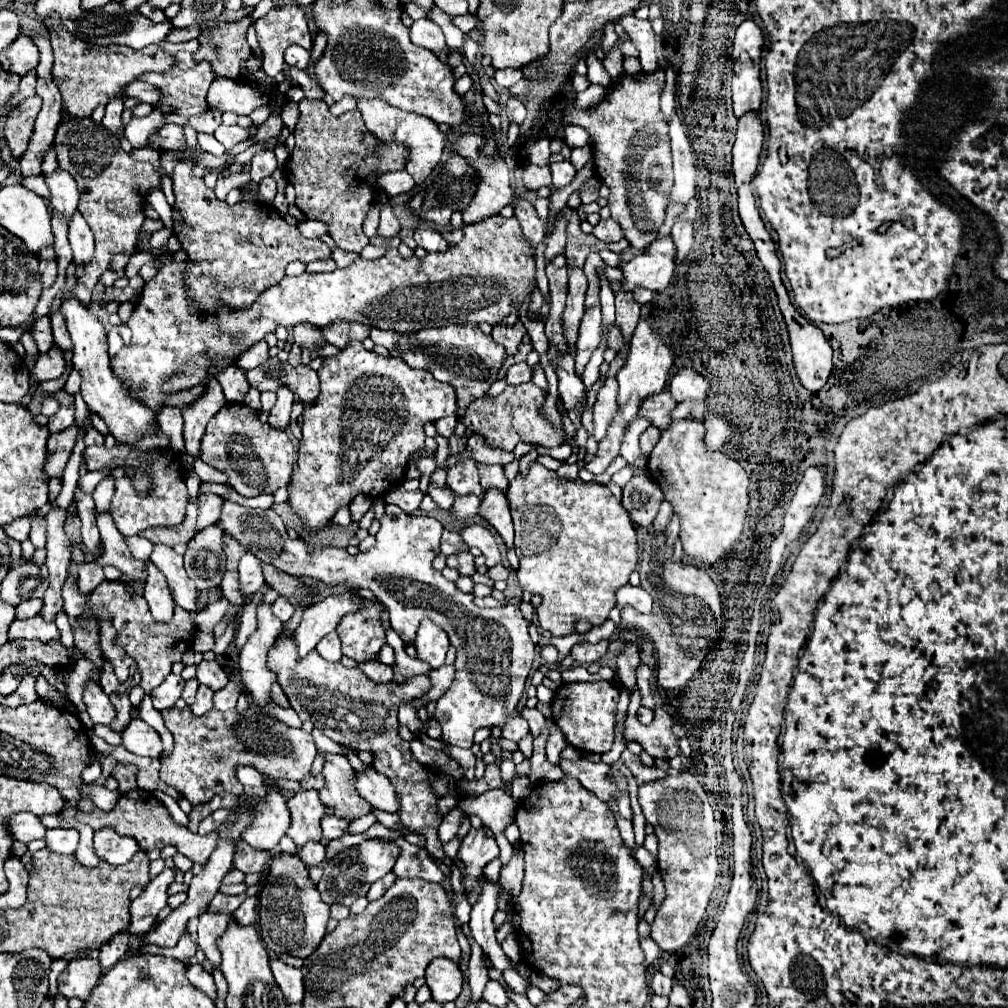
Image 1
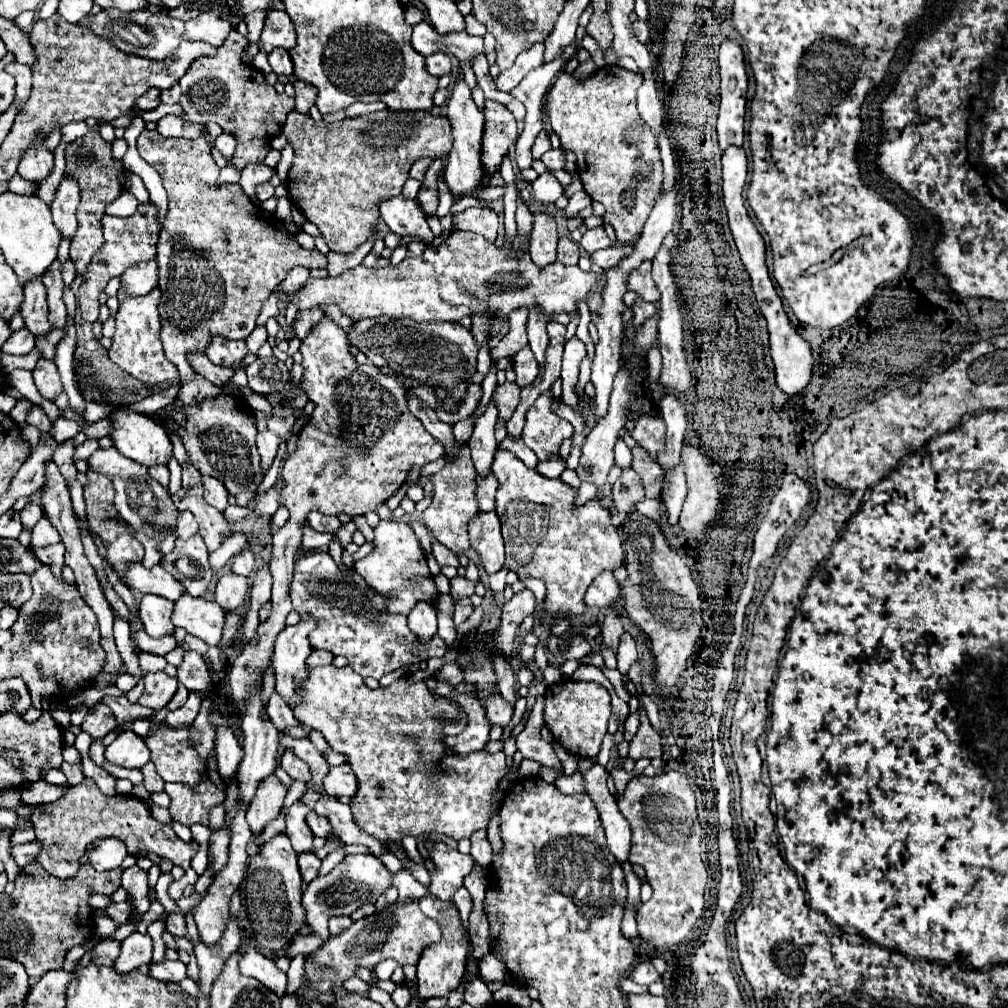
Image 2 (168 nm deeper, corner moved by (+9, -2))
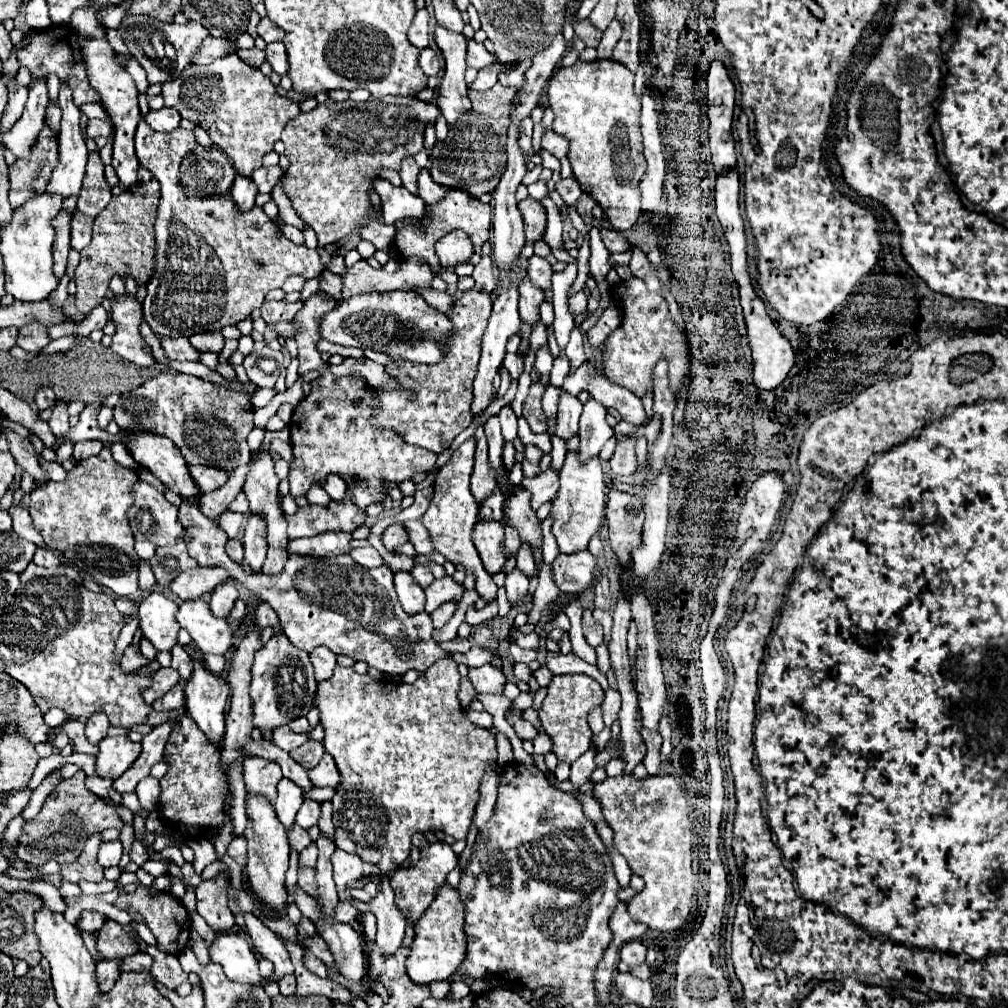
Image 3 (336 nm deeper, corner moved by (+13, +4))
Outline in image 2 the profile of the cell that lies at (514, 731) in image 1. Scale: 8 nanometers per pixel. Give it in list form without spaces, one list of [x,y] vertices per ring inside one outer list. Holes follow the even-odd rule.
[[[499,693],[489,697],[489,699],[485,699],[485,711],[487,711],[487,719],[491,721],[491,725],[507,727],[511,723],[513,707],[509,703],[505,703]]]

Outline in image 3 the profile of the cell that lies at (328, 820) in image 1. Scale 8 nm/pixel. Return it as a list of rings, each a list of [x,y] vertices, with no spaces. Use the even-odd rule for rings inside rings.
[[[305,799],[301,809],[299,809],[299,813],[297,813],[297,825],[303,827],[303,829],[309,829],[311,825],[315,825],[317,819],[319,819],[319,807],[321,805],[317,801]]]

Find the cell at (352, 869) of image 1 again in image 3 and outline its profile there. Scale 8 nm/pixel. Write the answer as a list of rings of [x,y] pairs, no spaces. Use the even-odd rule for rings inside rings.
[[[335,849],[333,857],[331,857],[331,863],[333,863],[333,879],[335,879],[335,885],[337,885],[339,901],[355,905],[361,915],[373,913],[377,917],[375,941],[385,955],[393,955],[393,951],[397,951],[397,947],[403,941],[407,923],[405,923],[401,911],[397,911],[397,907],[393,903],[395,893],[389,885],[389,877],[385,873],[381,873],[373,863],[365,863],[365,861],[361,861],[361,857],[357,857],[353,853],[345,853],[341,849]]]

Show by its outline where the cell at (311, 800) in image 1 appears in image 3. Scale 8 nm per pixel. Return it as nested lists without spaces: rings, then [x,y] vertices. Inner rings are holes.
[[[293,825],[291,833],[289,833],[289,843],[291,843],[291,847],[299,853],[299,851],[303,851],[305,847],[309,847],[313,841],[311,841],[311,837],[309,837],[309,833],[307,833],[305,829],[301,829],[299,825]]]

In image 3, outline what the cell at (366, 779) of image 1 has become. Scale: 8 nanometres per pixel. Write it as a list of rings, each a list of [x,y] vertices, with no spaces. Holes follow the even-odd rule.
[[[329,753],[323,755],[321,763],[313,769],[309,769],[309,779],[313,785],[317,787],[337,787],[339,785],[339,771],[337,765],[333,761],[333,757],[329,757]]]

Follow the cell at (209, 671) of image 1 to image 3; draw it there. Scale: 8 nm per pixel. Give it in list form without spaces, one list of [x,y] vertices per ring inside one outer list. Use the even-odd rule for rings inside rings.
[[[175,645],[171,649],[171,657],[173,657],[171,659],[171,667],[181,673],[181,679],[189,679],[191,673],[193,673],[193,661],[187,655],[187,651],[181,645]]]

